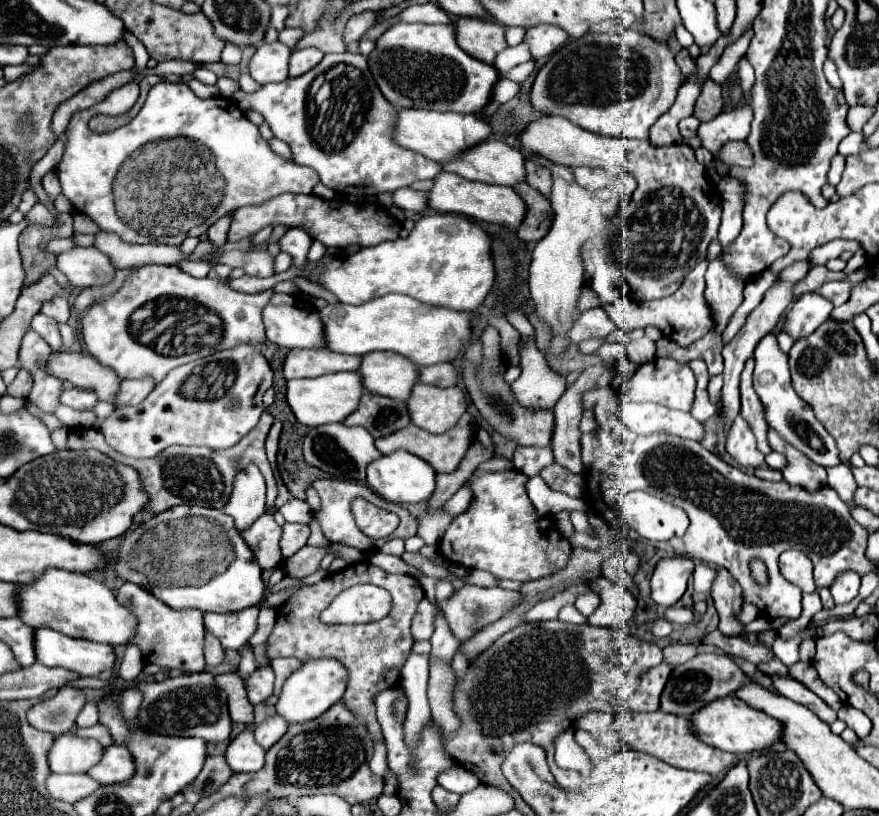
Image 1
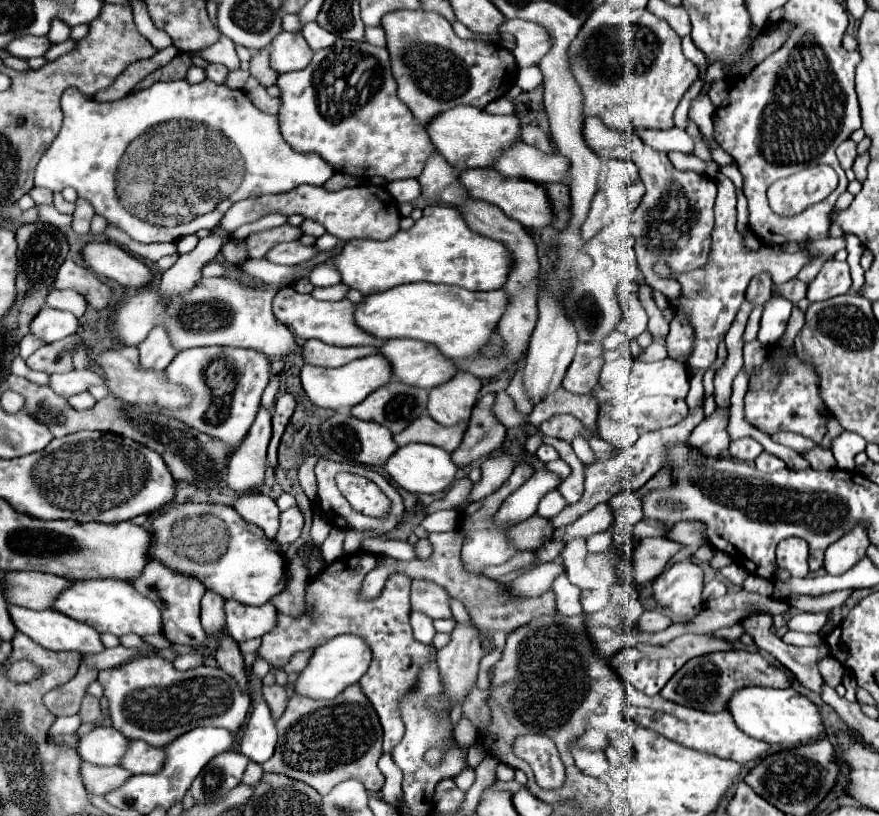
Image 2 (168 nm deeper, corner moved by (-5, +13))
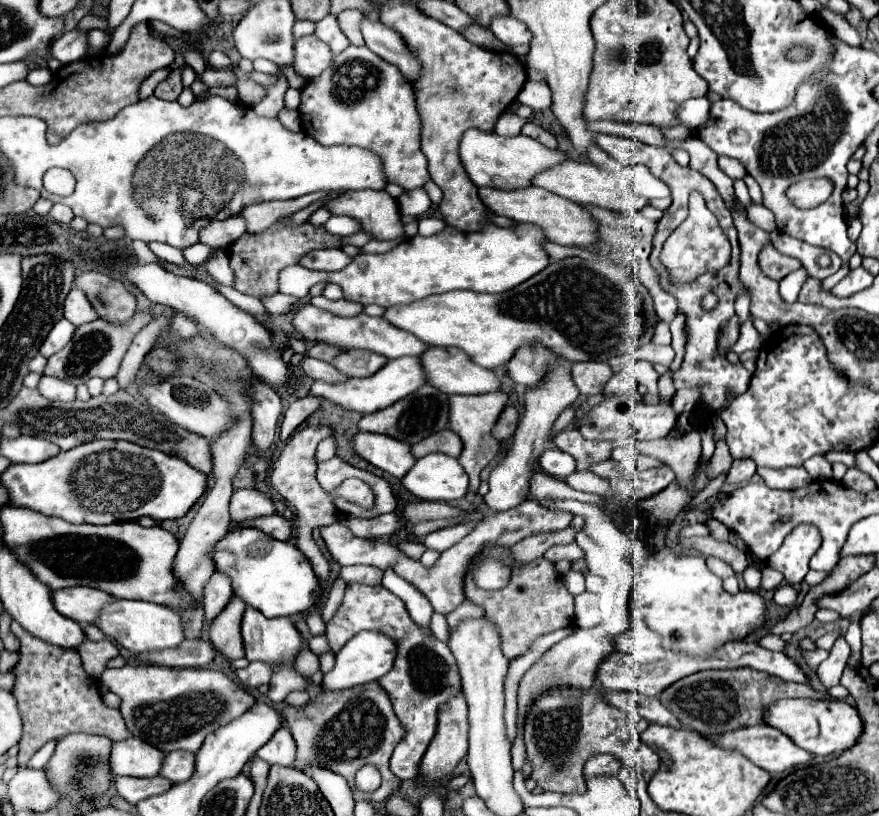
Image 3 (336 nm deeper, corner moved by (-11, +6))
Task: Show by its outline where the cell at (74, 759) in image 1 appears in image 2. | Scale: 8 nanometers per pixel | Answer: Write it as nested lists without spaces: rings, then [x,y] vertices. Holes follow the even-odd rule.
[[[96,727],[90,733],[78,737],[76,751],[82,761],[94,765],[118,765],[126,751],[128,739],[114,727]]]

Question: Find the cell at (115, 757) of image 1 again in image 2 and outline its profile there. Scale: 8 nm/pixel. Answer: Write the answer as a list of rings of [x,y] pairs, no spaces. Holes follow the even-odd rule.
[[[130,741],[126,753],[120,759],[120,767],[130,773],[156,773],[162,769],[162,761],[162,749],[146,745],[146,741]]]

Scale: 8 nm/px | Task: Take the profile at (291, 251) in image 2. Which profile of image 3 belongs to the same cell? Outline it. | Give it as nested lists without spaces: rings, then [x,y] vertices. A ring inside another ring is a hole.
[[[326,248],[326,250],[316,250],[310,252],[308,256],[304,256],[304,260],[300,260],[302,266],[310,268],[310,270],[324,270],[324,272],[336,272],[346,268],[352,262],[352,258],[336,248]]]

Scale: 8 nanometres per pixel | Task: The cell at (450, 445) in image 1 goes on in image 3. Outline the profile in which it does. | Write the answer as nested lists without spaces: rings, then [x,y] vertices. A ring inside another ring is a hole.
[[[444,430],[444,432],[436,432],[436,436],[428,436],[428,440],[422,440],[420,444],[412,446],[412,456],[416,460],[426,454],[432,454],[432,452],[442,452],[442,454],[458,458],[462,452],[462,440],[452,430]]]

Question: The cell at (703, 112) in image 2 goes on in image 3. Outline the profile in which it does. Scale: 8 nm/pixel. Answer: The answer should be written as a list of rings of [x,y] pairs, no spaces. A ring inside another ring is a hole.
[[[708,98],[688,100],[688,102],[680,104],[678,110],[676,110],[676,118],[688,130],[694,130],[700,124],[704,124],[708,120],[708,114],[710,114],[710,102],[708,102]]]

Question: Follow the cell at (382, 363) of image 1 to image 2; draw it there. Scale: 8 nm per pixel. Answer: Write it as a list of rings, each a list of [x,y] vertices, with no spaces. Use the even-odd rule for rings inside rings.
[[[388,339],[378,353],[388,359],[398,381],[420,389],[442,385],[456,373],[454,361],[442,357],[434,345],[416,339]]]

